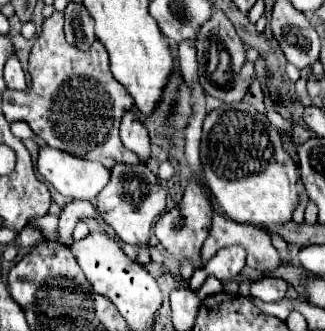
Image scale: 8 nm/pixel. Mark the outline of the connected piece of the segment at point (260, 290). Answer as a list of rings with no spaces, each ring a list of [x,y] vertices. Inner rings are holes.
[[[264,277],[254,281],[252,285],[252,297],[258,297],[266,303],[278,303],[286,297],[288,284],[278,277]]]

